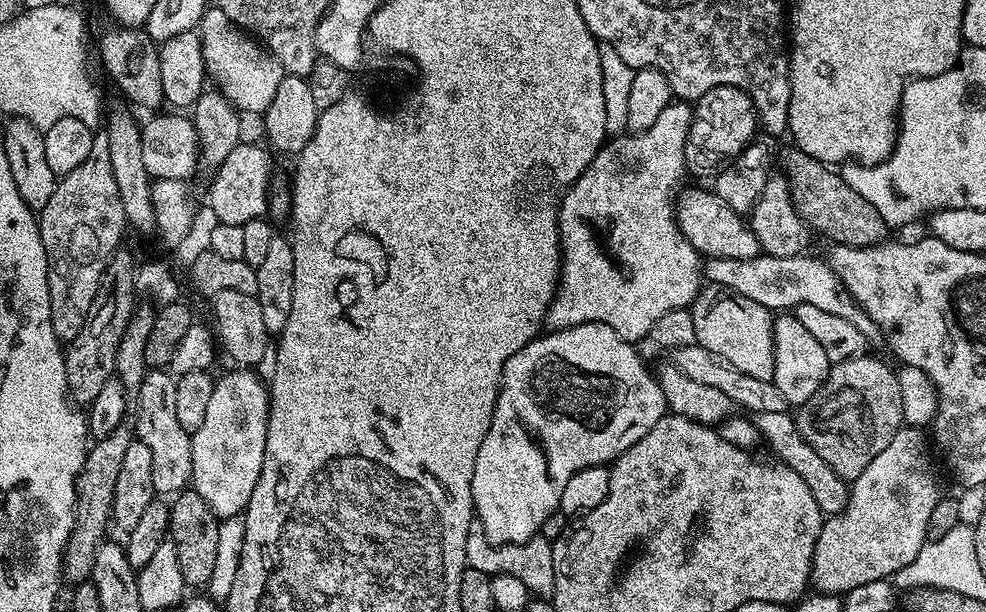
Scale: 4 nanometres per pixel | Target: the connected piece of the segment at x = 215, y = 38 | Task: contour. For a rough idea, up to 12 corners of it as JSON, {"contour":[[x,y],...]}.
{"contour":[[212,6],[198,25],[209,81],[241,113],[270,106],[284,68]]}

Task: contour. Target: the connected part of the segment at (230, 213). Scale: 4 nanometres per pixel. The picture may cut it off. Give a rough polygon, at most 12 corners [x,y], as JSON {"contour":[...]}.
{"contour":[[241,142],[211,173],[208,208],[240,226],[267,213],[269,149]]}

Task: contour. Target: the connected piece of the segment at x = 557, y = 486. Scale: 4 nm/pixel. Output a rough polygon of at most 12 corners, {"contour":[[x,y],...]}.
{"contour":[[605,324],[506,362],[472,475],[492,544],[666,414]]}

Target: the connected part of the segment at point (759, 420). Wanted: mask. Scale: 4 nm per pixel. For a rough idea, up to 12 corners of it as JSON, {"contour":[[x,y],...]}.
{"contour":[[788,410],[754,419],[773,457],[806,482],[823,515],[840,515],[849,485],[802,438]]}

